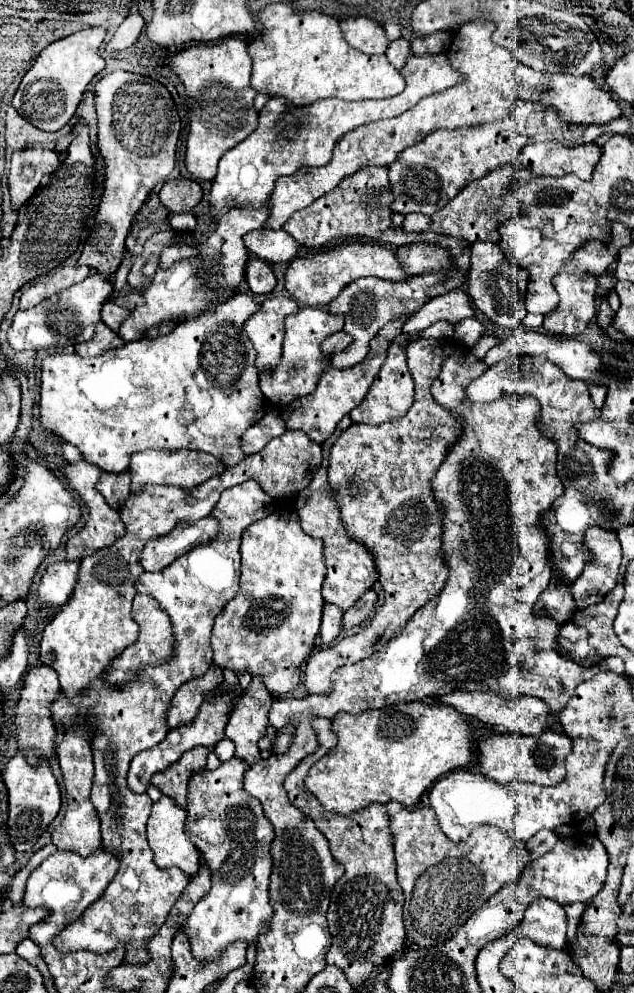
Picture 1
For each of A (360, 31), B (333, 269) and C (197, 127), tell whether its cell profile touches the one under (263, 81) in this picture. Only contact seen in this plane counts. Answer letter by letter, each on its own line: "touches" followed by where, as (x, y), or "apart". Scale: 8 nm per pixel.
A: touches (353, 46)
B: apart
C: touches (251, 68)

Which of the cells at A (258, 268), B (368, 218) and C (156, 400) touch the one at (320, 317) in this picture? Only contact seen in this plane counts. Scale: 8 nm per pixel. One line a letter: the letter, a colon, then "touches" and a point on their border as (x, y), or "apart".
A: apart
B: apart
C: touches (260, 387)

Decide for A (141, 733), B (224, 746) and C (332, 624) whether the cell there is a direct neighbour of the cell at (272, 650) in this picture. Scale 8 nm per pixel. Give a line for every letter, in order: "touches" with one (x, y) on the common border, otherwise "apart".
A: touches (238, 583)
B: apart
C: touches (320, 623)

